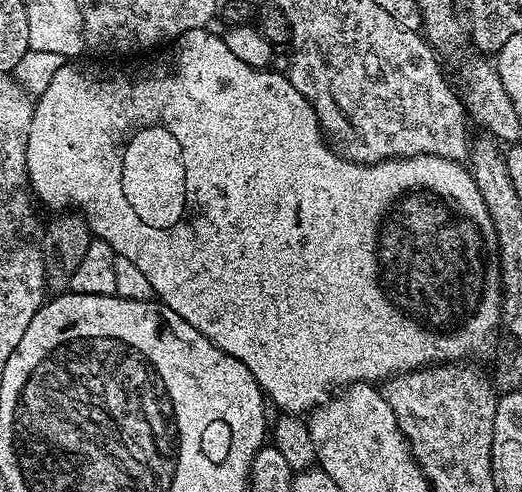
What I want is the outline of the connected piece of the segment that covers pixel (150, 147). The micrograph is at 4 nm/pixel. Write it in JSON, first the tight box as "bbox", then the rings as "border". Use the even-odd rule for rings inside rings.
{"bbox":[26,28,502,416],"border":[[[203,28],[181,34],[161,51],[161,53],[163,52],[162,58],[166,62],[158,62],[155,64],[154,70],[148,71],[147,74],[134,74],[131,78],[126,74],[121,74],[118,70],[101,70],[100,67],[86,62],[87,60],[63,61],[60,72],[56,72],[56,76],[52,76],[48,88],[44,88],[44,92],[37,95],[34,102],[34,115],[28,132],[28,148],[26,149],[26,171],[30,177],[30,188],[34,192],[35,199],[43,207],[45,207],[44,205],[51,206],[54,212],[65,211],[67,208],[73,207],[70,205],[75,202],[79,206],[75,207],[90,226],[91,235],[95,239],[107,242],[114,249],[117,257],[132,260],[132,264],[136,264],[136,268],[140,268],[140,272],[144,272],[144,276],[148,276],[148,284],[152,284],[154,289],[154,298],[161,305],[172,308],[172,312],[176,312],[176,316],[180,316],[180,320],[188,320],[188,324],[192,324],[192,328],[196,328],[196,332],[200,332],[208,341],[216,344],[216,348],[220,348],[224,352],[228,352],[228,356],[240,360],[240,364],[244,364],[244,368],[248,368],[248,372],[252,372],[263,395],[271,403],[274,401],[279,406],[279,411],[302,416],[321,406],[323,402],[330,401],[335,391],[349,386],[352,382],[378,384],[393,375],[405,374],[407,370],[421,370],[424,366],[466,360],[469,359],[469,354],[488,353],[487,355],[489,355],[495,349],[502,324],[502,273],[498,267],[496,228],[492,228],[492,216],[488,216],[484,196],[480,196],[480,188],[476,188],[476,180],[470,175],[469,169],[462,162],[454,162],[450,158],[441,158],[435,154],[412,154],[386,158],[382,162],[353,162],[340,157],[336,151],[330,149],[326,139],[322,137],[322,130],[318,127],[318,117],[312,104],[308,104],[304,95],[296,88],[292,88],[289,77],[285,73],[278,73],[274,68],[259,68],[244,64],[244,60],[239,60],[232,53],[232,48],[228,48],[225,37],[221,33],[213,34],[212,31],[213,29]]]}

